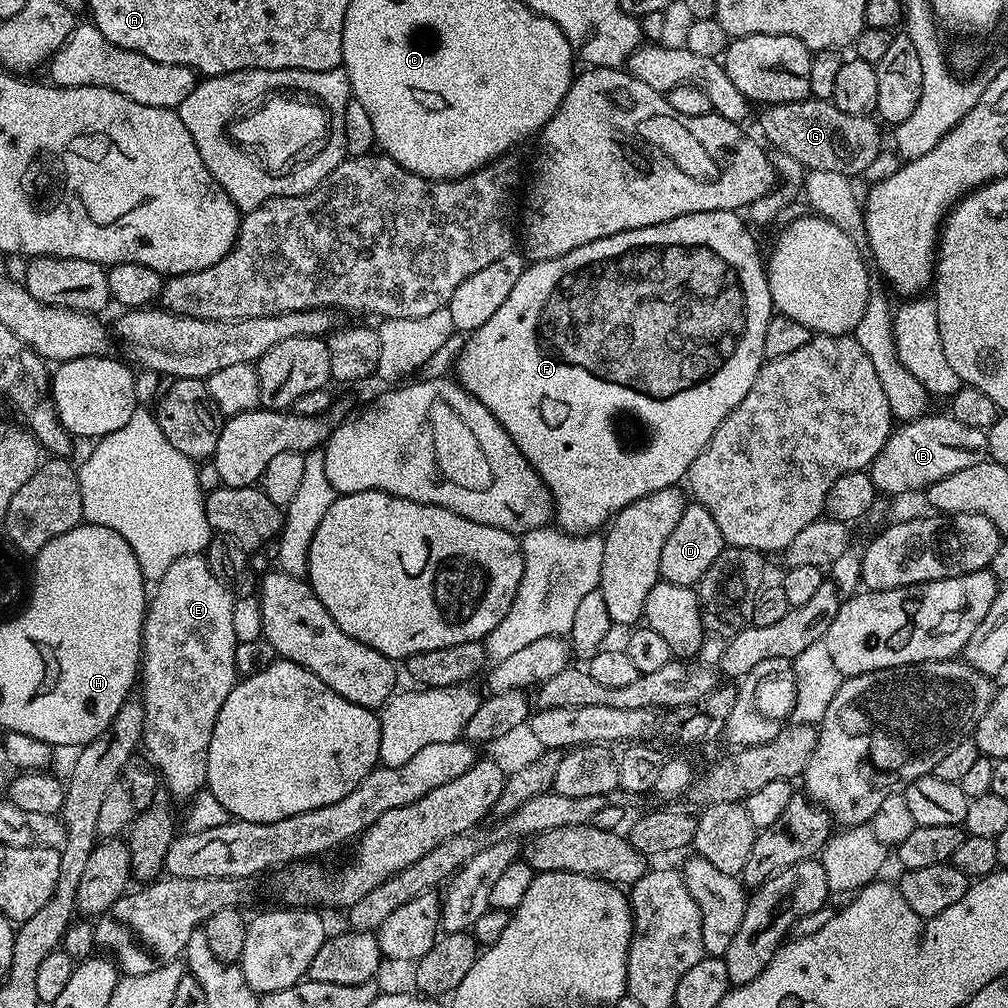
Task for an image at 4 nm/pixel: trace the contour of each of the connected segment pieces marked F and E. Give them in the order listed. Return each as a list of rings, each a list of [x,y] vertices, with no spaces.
[[[695,212],[694,214],[679,216],[670,222],[662,222],[661,224],[646,226],[638,230],[626,230],[618,234],[610,234],[606,238],[598,238],[594,242],[586,242],[586,246],[578,246],[574,250],[570,250],[570,254],[562,254],[558,258],[529,263],[524,269],[522,278],[518,278],[518,283],[514,286],[514,290],[510,290],[510,295],[506,298],[506,302],[502,302],[502,306],[498,306],[498,311],[489,320],[482,322],[482,326],[478,326],[476,332],[471,333],[467,337],[465,348],[454,363],[455,379],[461,388],[465,388],[474,398],[478,398],[478,402],[482,402],[482,406],[486,406],[486,410],[490,410],[490,414],[494,414],[494,418],[498,418],[498,422],[510,434],[510,438],[516,443],[518,450],[522,450],[522,454],[530,462],[530,466],[534,466],[534,470],[542,478],[544,485],[550,490],[554,505],[554,520],[563,531],[573,534],[595,533],[597,530],[603,529],[616,513],[622,511],[626,506],[630,506],[630,502],[634,502],[646,494],[654,494],[654,490],[662,490],[663,488],[679,485],[687,477],[694,458],[698,458],[698,454],[702,454],[706,442],[710,442],[714,430],[718,430],[718,426],[728,417],[730,410],[734,410],[734,406],[738,406],[738,402],[742,402],[742,398],[746,398],[746,394],[750,394],[750,386],[754,386],[754,378],[758,378],[760,367],[766,363],[763,343],[765,341],[767,324],[774,315],[766,264],[762,256],[760,260],[760,248],[756,245],[756,240],[752,237],[751,231],[753,232],[753,229],[736,212]]]
[[[204,554],[178,558],[178,562],[174,562],[174,566],[170,566],[170,570],[166,570],[166,574],[162,574],[162,578],[155,581],[154,588],[156,588],[156,593],[153,596],[151,593],[150,603],[144,613],[142,663],[138,673],[139,687],[144,687],[144,693],[142,693],[144,701],[144,738],[142,748],[148,759],[151,760],[153,768],[162,777],[163,787],[164,784],[168,787],[169,794],[167,793],[167,795],[173,801],[183,800],[183,802],[188,802],[206,788],[208,783],[208,751],[210,750],[210,738],[214,734],[214,722],[218,722],[218,710],[222,710],[222,702],[226,702],[226,698],[230,698],[230,690],[238,683],[238,673],[234,662],[234,654],[238,643],[238,635],[236,636],[236,604],[232,601],[231,590],[228,589],[231,587],[225,581],[214,578],[214,574],[208,565],[208,557]]]

